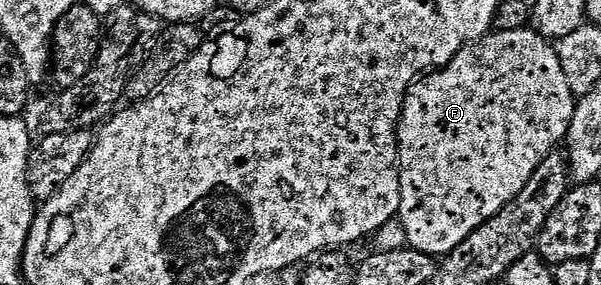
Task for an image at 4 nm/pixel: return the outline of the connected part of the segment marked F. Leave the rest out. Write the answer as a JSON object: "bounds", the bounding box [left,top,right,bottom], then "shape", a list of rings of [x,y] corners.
{"bounds":[398,27,575,259],"shape":[[[533,27],[525,28],[506,29],[503,33],[494,31],[482,40],[466,45],[447,65],[415,81],[406,92],[402,117],[398,120],[398,178],[402,188],[398,217],[402,221],[403,231],[406,232],[405,244],[409,248],[438,259],[460,247],[460,243],[464,243],[468,235],[472,235],[482,224],[492,219],[505,205],[512,203],[512,199],[516,199],[516,195],[524,191],[524,183],[532,179],[536,167],[540,167],[540,163],[544,163],[544,159],[548,159],[548,155],[565,142],[574,114],[575,95],[568,87],[568,79],[564,79],[564,67],[560,67],[557,48],[545,37],[541,37]]]}

